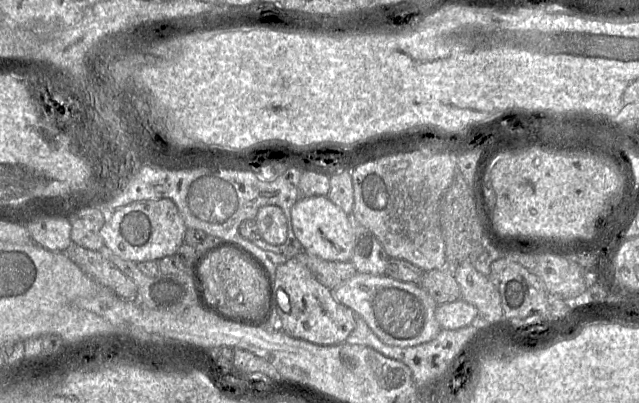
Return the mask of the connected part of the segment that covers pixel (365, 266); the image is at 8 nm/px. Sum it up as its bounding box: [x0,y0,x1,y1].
[351,223,389,275]

